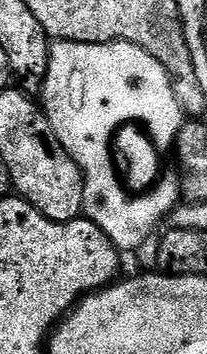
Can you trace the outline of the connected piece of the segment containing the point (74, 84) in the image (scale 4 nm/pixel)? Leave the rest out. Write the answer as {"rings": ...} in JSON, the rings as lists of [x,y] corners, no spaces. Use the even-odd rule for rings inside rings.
{"rings":[[[56,41],[52,45],[52,58],[48,64],[48,73],[44,76],[44,87],[42,90],[42,108],[44,116],[47,117],[56,137],[62,143],[65,151],[72,156],[74,163],[78,163],[80,172],[84,175],[84,211],[83,216],[94,222],[107,237],[116,249],[127,251],[136,249],[160,224],[163,217],[175,207],[181,204],[182,194],[180,191],[180,174],[175,168],[164,170],[164,145],[175,146],[176,136],[180,134],[180,128],[184,126],[186,114],[180,108],[178,99],[172,90],[172,81],[168,78],[167,71],[142,47],[131,45],[125,41],[114,41],[111,45],[79,45],[73,41]]]}

